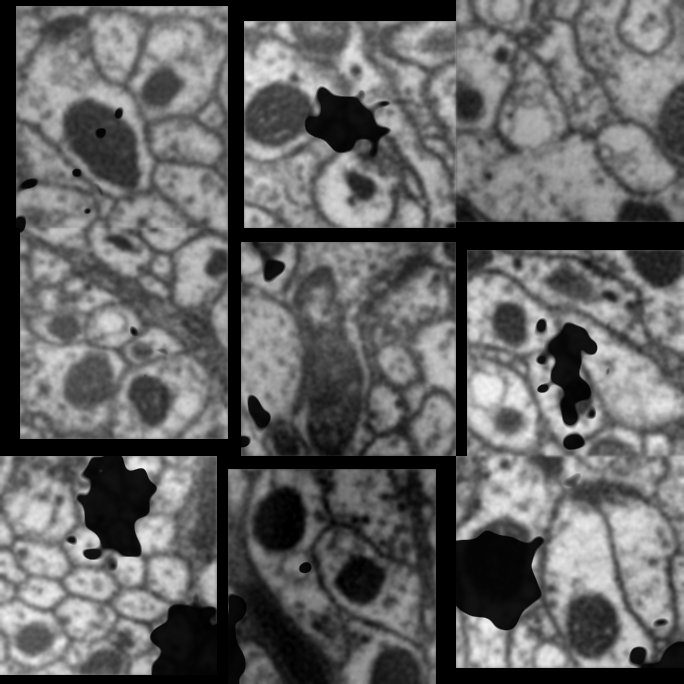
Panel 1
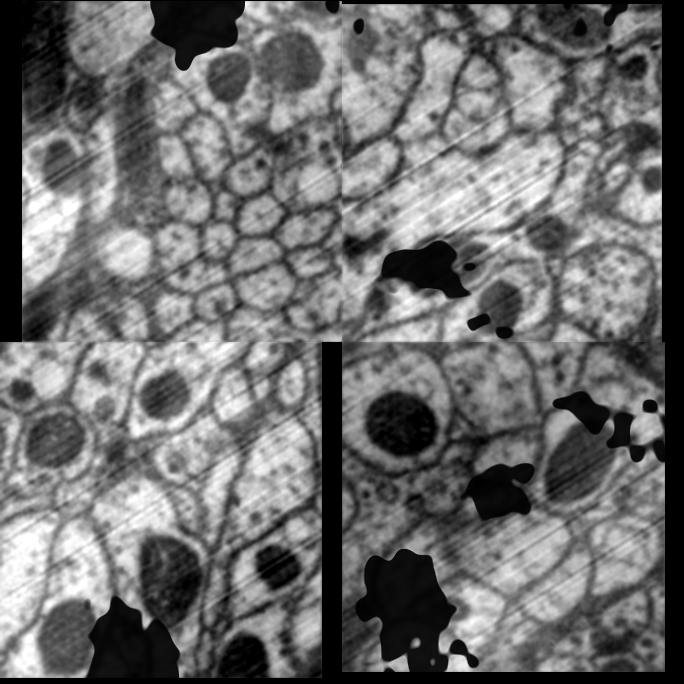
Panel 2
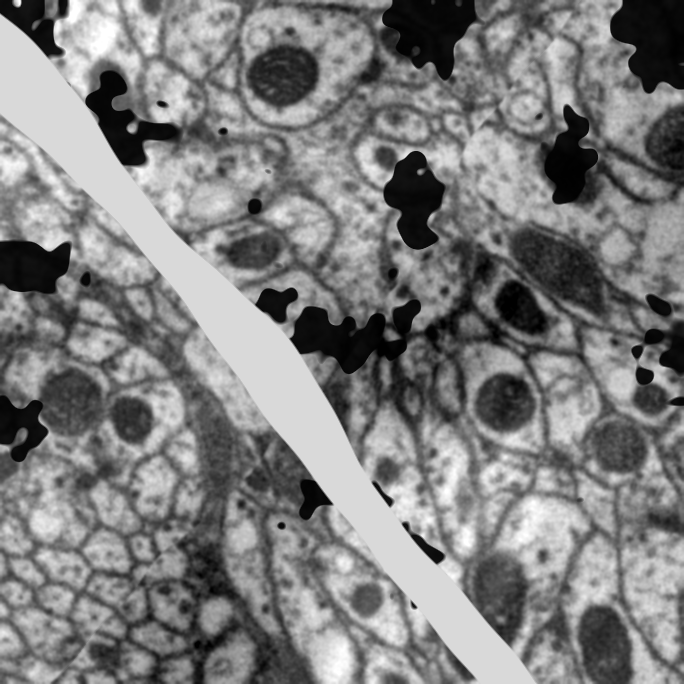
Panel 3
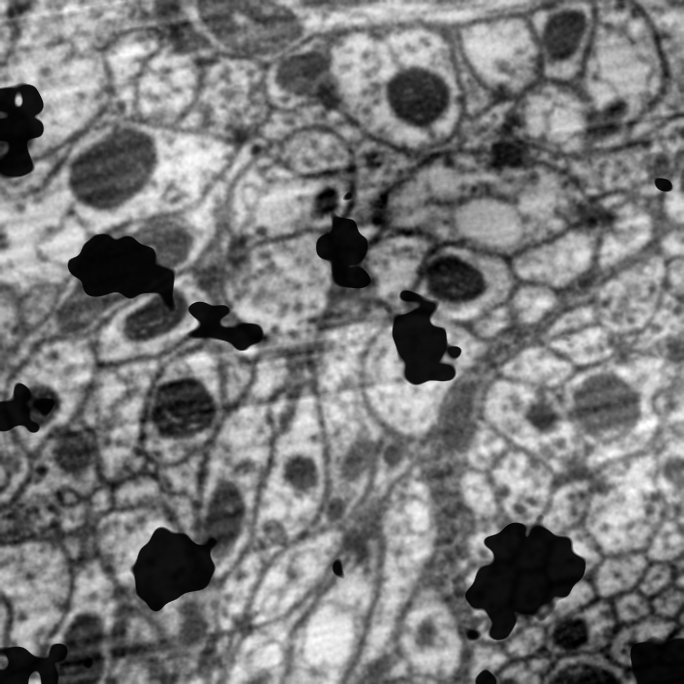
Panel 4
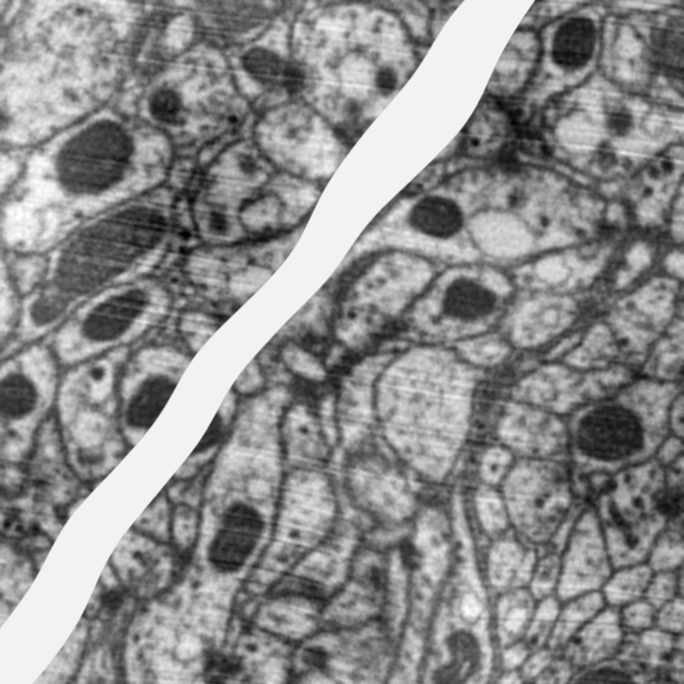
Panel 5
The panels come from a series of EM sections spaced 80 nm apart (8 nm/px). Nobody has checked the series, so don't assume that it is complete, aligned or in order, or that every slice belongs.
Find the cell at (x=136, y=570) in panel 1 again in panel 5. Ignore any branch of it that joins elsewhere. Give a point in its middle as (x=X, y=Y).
(x=546, y=613)

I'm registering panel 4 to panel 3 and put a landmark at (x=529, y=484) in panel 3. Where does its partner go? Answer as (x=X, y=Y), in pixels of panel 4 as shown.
(x=161, y=486)

